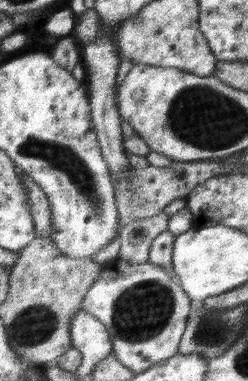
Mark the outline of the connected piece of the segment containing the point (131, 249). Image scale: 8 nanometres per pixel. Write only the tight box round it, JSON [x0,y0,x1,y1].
[117,211,168,265]

